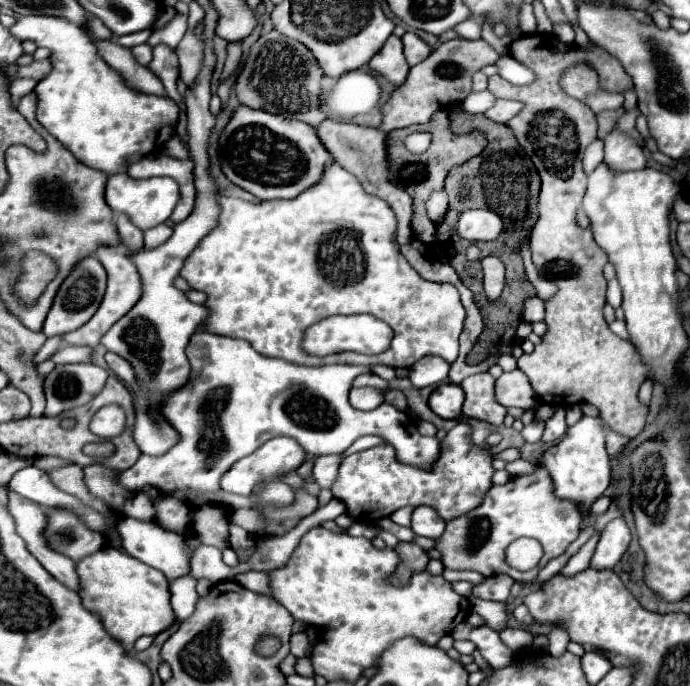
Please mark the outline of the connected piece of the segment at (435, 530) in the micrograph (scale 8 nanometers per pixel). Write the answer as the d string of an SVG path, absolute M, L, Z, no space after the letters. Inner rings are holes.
M418 506L412 514L412 530L418 536L426 536L432 540L438 540L444 534L446 520L440 518L440 514L430 506Z

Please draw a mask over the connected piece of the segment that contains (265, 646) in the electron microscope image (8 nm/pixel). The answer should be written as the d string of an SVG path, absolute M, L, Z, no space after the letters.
M266 636L266 638L262 638L262 640L258 642L256 650L258 650L260 654L264 654L264 656L270 656L270 654L274 654L274 652L278 650L278 640L272 638L272 636Z

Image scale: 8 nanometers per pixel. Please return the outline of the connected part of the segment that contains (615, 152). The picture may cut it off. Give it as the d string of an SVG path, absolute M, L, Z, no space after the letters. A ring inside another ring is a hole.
M614 126L606 138L606 156L604 162L614 170L614 172L624 172L624 170L642 170L646 168L646 156L644 148L630 138L628 134L620 132L618 126Z

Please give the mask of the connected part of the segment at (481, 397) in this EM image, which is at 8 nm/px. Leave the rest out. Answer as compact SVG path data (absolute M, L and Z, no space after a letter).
M482 372L482 374L468 376L460 384L465 394L463 415L496 426L502 424L506 416L506 408L494 396L494 382L496 380L488 372Z

